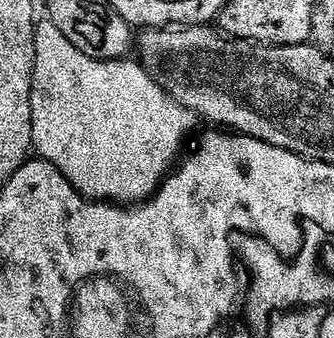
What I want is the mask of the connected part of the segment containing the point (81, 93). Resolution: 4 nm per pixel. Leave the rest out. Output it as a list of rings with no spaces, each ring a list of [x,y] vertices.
[[[133,64],[130,67],[111,65],[96,66],[96,68],[90,66],[90,72],[92,72],[90,76],[76,76],[76,78],[74,78],[74,74],[68,74],[68,76],[62,76],[62,80],[40,80],[40,78],[34,78],[32,82],[32,92],[30,93],[32,136],[34,137],[33,149],[37,151],[37,153],[39,150],[39,152],[42,153],[39,155],[41,155],[45,161],[51,162],[54,167],[78,189],[78,193],[87,199],[101,200],[106,204],[141,203],[143,200],[149,199],[151,196],[157,194],[158,188],[162,185],[164,179],[175,169],[176,163],[179,161],[178,153],[181,152],[182,145],[186,142],[186,137],[194,130],[196,114],[186,106],[182,106],[173,95],[166,93],[162,85],[154,81],[141,65]]]

